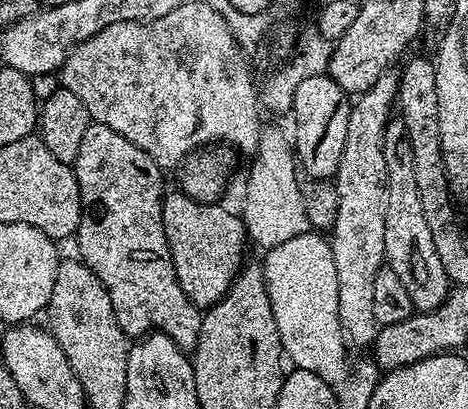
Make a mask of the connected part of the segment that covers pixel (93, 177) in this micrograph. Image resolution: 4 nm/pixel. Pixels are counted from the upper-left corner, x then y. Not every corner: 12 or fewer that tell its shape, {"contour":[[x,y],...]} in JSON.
{"contour":[[91,122],[72,166],[81,262],[127,337],[183,351],[203,312],[176,281],[163,168]]}

